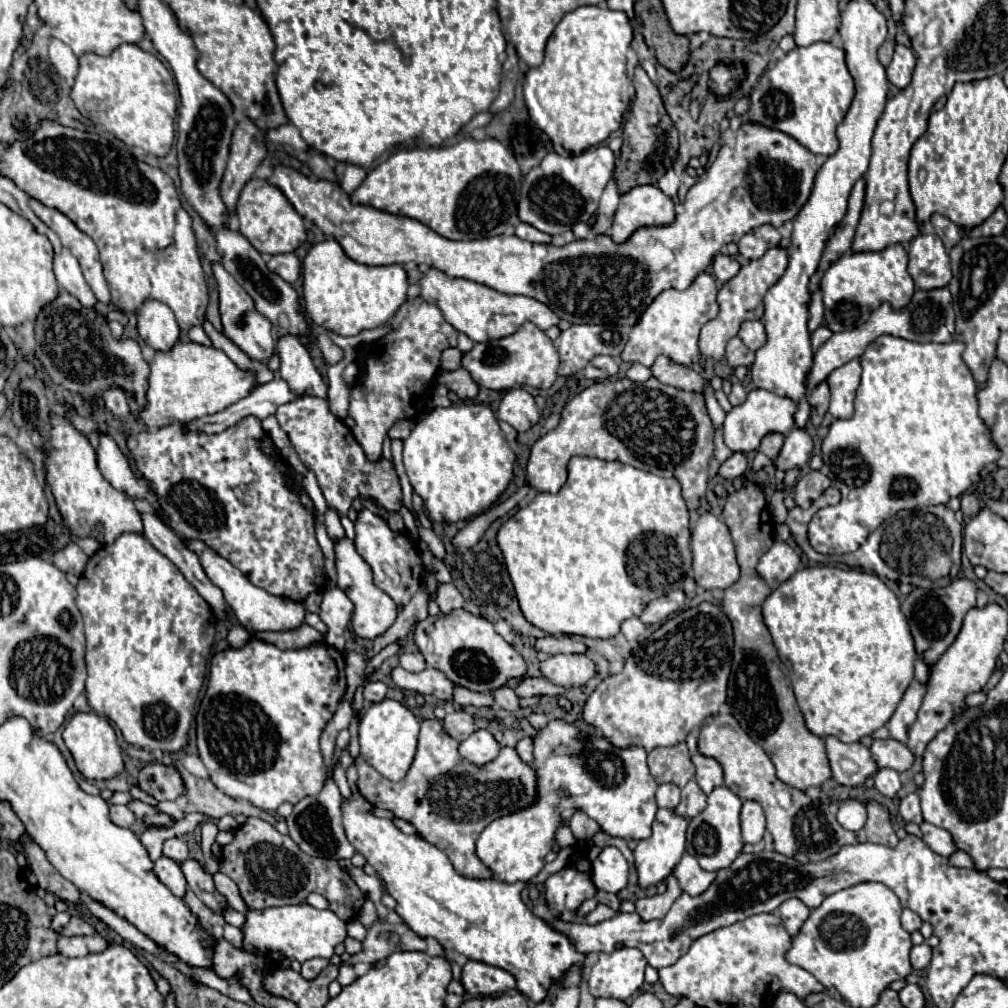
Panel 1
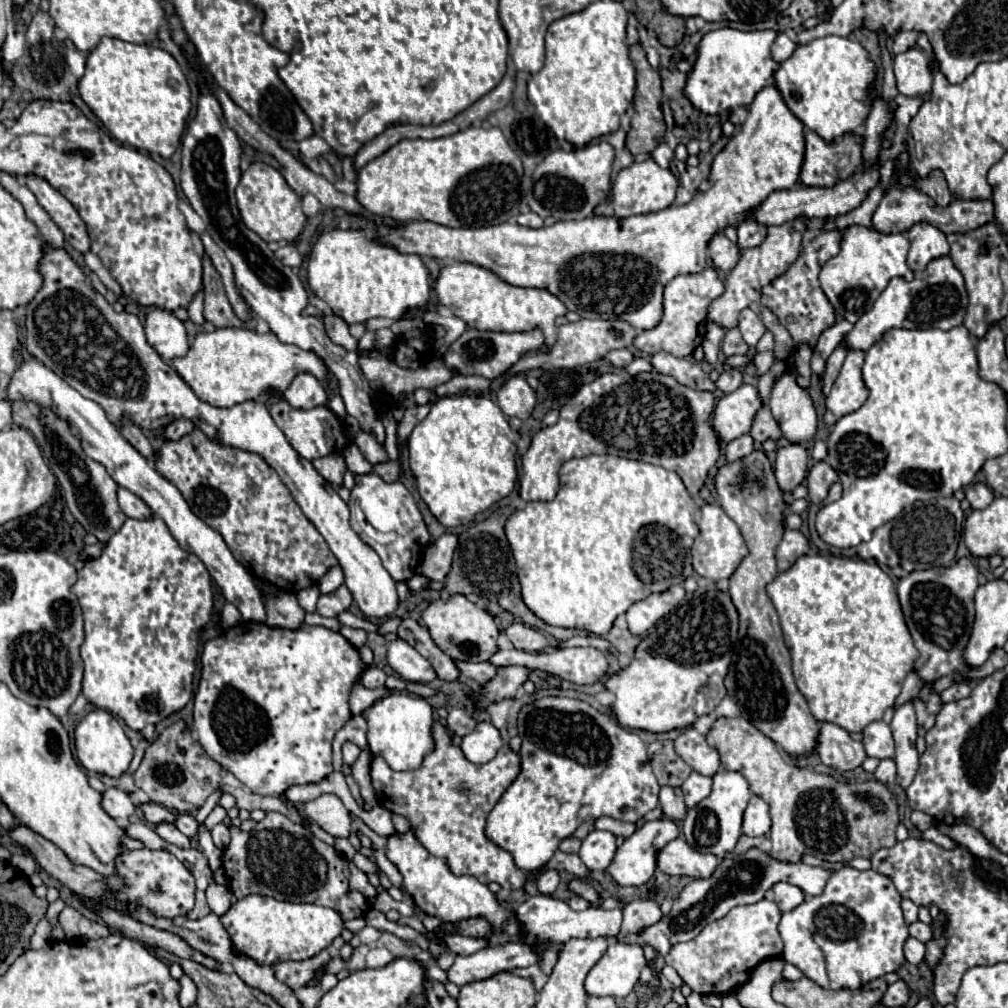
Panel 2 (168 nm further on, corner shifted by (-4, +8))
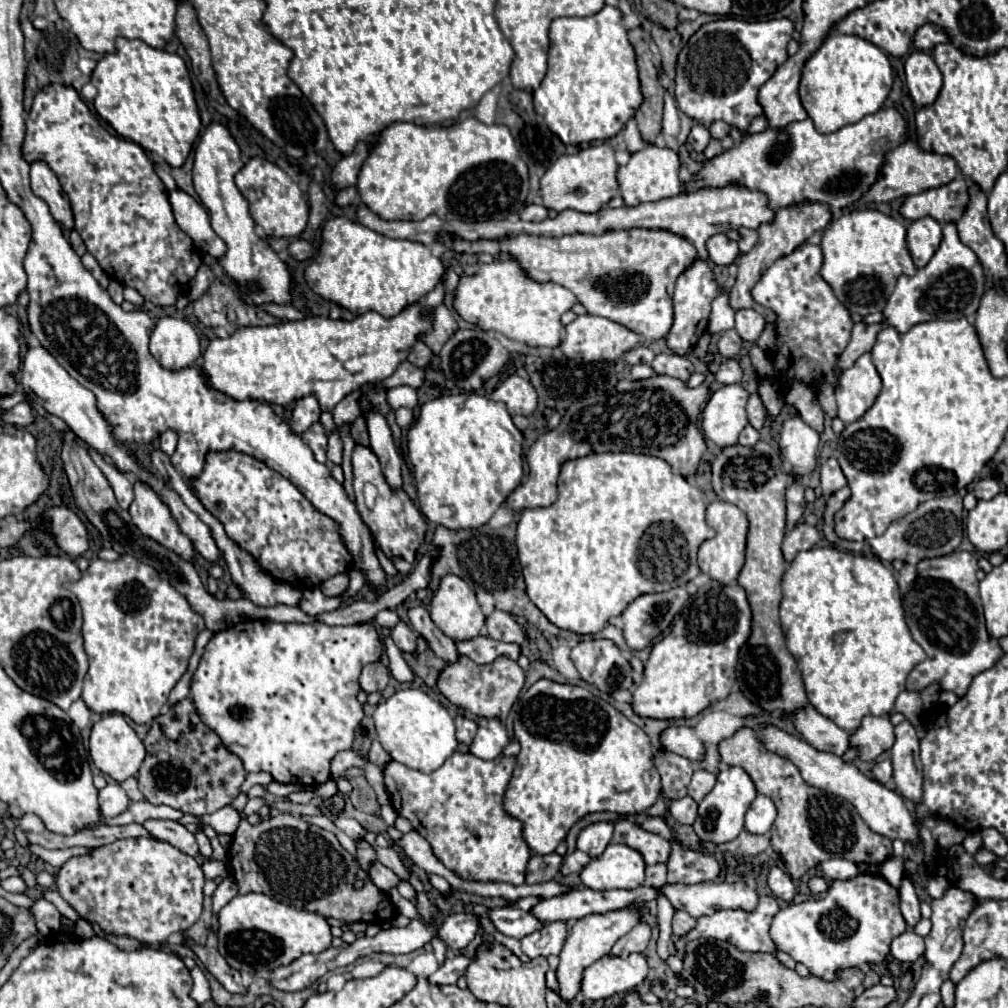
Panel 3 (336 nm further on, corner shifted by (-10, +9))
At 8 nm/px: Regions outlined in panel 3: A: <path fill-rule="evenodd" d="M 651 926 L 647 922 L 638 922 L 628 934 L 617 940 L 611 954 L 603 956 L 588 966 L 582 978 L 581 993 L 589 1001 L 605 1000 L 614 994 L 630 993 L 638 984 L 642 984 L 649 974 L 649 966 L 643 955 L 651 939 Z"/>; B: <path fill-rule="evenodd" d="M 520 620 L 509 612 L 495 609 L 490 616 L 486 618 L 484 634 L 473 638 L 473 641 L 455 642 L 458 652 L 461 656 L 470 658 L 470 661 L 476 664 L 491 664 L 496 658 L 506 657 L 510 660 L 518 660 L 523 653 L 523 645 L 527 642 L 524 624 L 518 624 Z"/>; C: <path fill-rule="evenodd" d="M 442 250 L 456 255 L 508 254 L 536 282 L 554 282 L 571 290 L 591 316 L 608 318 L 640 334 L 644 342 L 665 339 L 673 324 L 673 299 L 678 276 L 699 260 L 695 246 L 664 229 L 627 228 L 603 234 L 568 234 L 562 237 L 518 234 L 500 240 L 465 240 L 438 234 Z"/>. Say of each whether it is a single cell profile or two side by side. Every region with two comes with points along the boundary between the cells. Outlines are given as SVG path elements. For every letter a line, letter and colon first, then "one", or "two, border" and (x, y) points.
A: two, border (642, 953), (631, 952), (625, 956), (611, 954)
B: two, border (484, 634), (494, 639), (518, 643), (522, 647)
C: one

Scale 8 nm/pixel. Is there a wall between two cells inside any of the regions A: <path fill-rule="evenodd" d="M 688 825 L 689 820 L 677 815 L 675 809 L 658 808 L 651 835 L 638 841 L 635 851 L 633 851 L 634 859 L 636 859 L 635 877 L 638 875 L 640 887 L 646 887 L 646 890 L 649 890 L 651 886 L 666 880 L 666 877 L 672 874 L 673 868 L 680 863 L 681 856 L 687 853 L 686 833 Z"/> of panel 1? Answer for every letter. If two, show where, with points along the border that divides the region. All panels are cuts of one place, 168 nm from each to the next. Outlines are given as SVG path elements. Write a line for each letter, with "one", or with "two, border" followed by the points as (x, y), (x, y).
A: one

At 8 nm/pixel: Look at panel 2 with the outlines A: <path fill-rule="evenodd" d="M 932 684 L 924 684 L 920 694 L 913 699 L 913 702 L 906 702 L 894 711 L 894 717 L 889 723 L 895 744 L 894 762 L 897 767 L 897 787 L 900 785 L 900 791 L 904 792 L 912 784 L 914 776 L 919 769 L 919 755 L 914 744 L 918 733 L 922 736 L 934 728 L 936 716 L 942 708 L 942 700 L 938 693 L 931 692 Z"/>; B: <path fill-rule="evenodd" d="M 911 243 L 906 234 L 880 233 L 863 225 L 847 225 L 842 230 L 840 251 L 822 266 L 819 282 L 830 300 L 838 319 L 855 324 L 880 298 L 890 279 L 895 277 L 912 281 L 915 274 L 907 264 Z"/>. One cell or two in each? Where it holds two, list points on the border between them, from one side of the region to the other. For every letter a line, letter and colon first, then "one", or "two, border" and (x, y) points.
A: two, border (913, 702), (915, 717), (918, 732)
B: one

